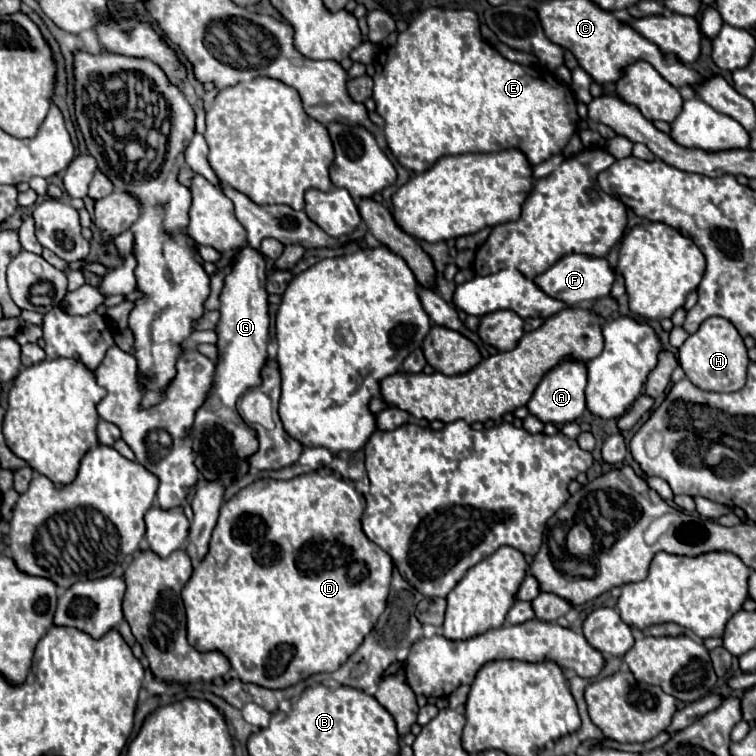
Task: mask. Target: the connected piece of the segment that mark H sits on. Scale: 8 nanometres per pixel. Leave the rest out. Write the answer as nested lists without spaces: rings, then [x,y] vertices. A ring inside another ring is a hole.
[[[707,318],[695,334],[691,334],[679,348],[679,364],[685,376],[701,390],[709,392],[737,392],[745,386],[747,374],[747,348],[737,328],[725,318]]]

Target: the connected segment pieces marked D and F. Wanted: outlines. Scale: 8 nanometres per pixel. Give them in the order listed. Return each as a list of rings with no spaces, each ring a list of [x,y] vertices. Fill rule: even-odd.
[[[317,472],[301,474],[291,480],[273,480],[263,478],[247,488],[239,490],[231,500],[223,502],[221,514],[217,520],[217,526],[213,528],[209,552],[201,560],[201,564],[193,570],[191,580],[183,588],[183,606],[187,614],[187,640],[189,644],[199,652],[211,652],[217,650],[227,656],[233,670],[243,682],[257,684],[271,690],[281,690],[297,684],[299,680],[309,678],[311,674],[319,672],[335,672],[363,642],[363,638],[371,632],[377,618],[383,614],[387,606],[389,596],[389,584],[391,584],[391,570],[393,562],[387,552],[383,552],[375,542],[371,542],[365,532],[361,530],[361,514],[365,510],[365,498],[355,490],[353,482],[339,480],[335,476],[319,476]]]
[[[569,254],[569,256],[563,256],[547,272],[539,274],[537,278],[533,278],[533,282],[547,296],[551,296],[555,300],[563,300],[567,306],[579,306],[581,302],[609,296],[613,280],[615,280],[613,268],[609,266],[609,262],[605,258],[591,258],[591,256],[585,256],[585,254]]]

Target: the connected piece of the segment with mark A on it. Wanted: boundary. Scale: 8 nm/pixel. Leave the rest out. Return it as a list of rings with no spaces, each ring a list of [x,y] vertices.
[[[565,360],[555,366],[551,372],[543,376],[539,386],[535,388],[531,400],[527,402],[529,414],[537,416],[541,422],[551,424],[565,424],[577,420],[585,412],[585,384],[587,384],[587,368],[583,362]]]

